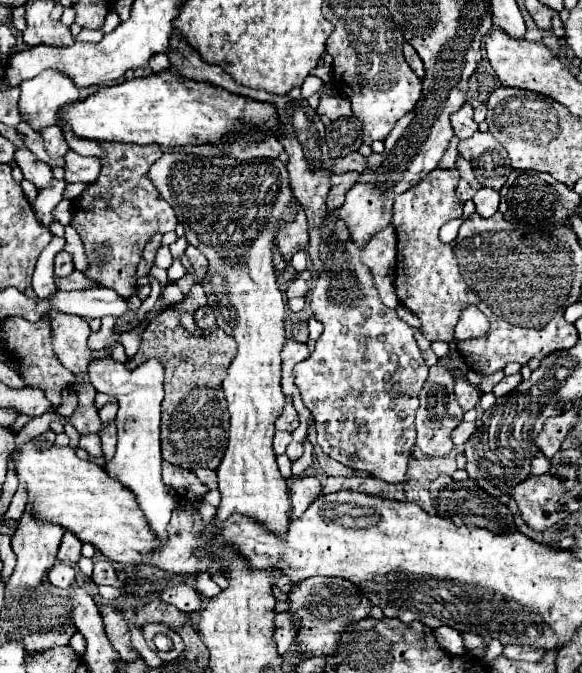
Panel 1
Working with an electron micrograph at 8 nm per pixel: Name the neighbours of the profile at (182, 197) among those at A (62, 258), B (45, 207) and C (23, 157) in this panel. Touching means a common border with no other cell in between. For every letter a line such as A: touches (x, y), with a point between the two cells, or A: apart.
A: apart
B: apart
C: apart

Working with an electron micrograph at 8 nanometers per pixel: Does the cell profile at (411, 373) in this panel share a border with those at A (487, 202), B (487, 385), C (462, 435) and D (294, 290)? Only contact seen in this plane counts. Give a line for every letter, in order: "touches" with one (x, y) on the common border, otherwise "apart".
A: apart
B: apart
C: apart
D: touches (313, 284)

